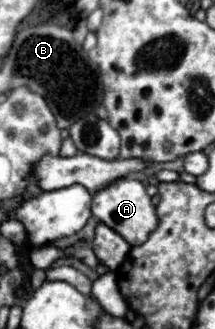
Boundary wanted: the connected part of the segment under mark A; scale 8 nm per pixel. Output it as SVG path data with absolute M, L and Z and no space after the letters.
M122 177L122 181L114 181L110 189L102 189L102 193L94 193L92 215L98 221L104 221L104 225L114 229L118 235L122 235L132 247L144 243L150 231L154 231L158 225L156 209L146 193L146 187L138 179L130 179L130 177Z

